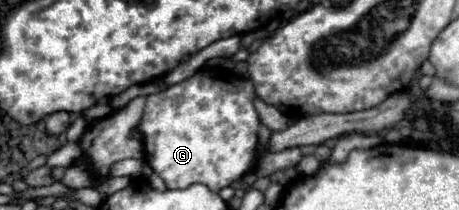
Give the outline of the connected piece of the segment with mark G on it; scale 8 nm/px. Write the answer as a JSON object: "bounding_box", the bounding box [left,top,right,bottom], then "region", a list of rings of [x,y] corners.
{"bounding_box":[140,71,258,191],"region":[[[204,71],[184,79],[160,93],[148,95],[144,117],[140,121],[140,131],[144,135],[146,161],[158,173],[168,189],[186,189],[188,185],[202,183],[212,191],[220,191],[234,181],[242,179],[256,165],[254,147],[258,143],[258,113],[252,105],[254,87],[250,79],[230,77],[216,79],[212,75],[204,75]]]}

